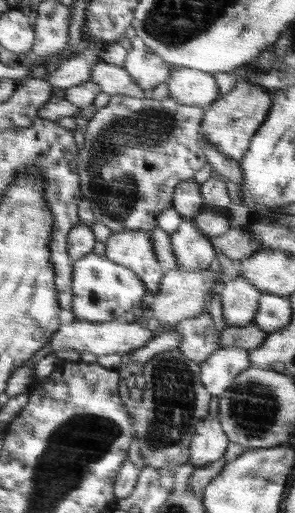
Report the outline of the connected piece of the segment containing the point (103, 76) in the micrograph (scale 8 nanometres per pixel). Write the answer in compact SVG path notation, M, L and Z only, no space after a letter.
M101 61L93 66L90 81L98 84L102 92L106 92L106 94L122 94L142 99L151 98L151 91L144 92L144 89L136 84L123 66L115 66Z

